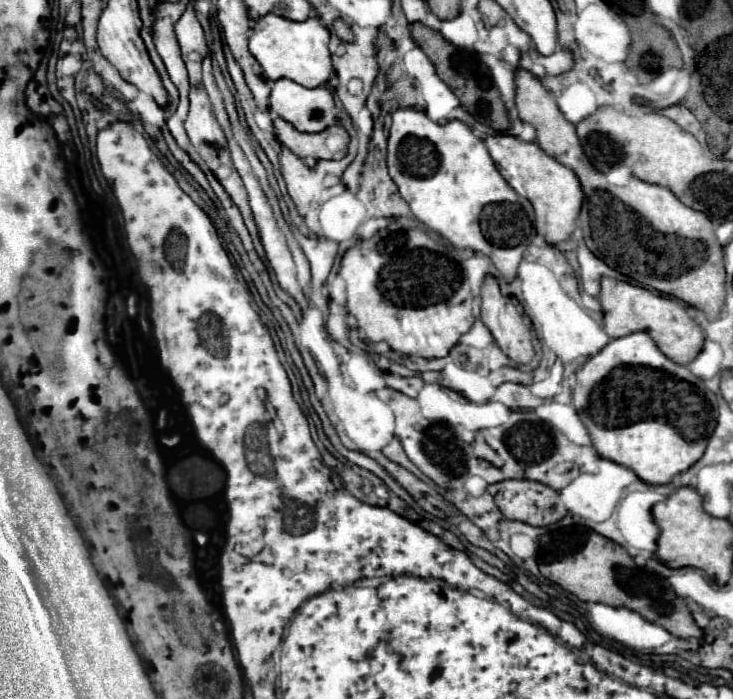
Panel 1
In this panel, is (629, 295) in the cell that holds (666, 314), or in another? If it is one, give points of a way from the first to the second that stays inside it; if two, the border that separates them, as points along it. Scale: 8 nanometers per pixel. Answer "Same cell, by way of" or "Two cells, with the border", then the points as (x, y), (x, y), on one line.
Same cell, by way of (648, 302)

